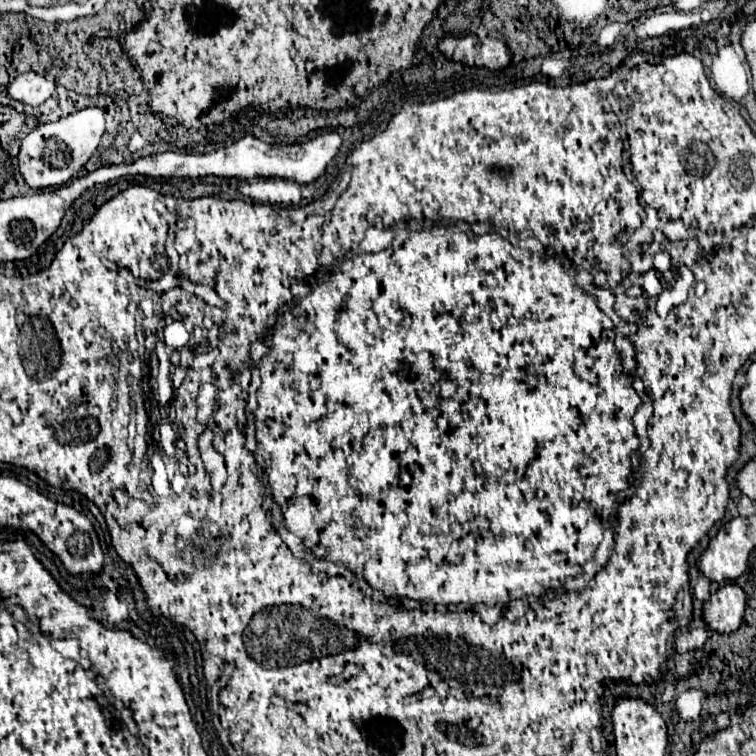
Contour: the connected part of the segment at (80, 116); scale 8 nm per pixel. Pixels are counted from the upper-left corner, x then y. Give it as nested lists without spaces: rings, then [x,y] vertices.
[[[84,108],[80,112],[62,116],[56,122],[40,124],[22,140],[18,152],[18,164],[26,184],[34,190],[48,186],[64,186],[92,158],[92,154],[100,144],[102,134],[104,134],[104,114],[100,108]]]

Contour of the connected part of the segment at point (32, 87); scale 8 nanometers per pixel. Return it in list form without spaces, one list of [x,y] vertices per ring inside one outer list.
[[[22,72],[8,84],[8,94],[18,102],[40,106],[44,100],[56,94],[56,84],[52,78],[36,72]]]

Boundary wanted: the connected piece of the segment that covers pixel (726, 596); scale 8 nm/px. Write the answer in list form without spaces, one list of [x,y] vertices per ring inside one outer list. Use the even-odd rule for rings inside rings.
[[[726,584],[716,590],[704,608],[704,618],[712,630],[730,634],[736,632],[744,622],[746,592],[738,584]]]

